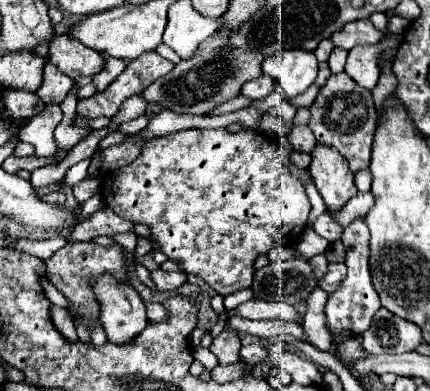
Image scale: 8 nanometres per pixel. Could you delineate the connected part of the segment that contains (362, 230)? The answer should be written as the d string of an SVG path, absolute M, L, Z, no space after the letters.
M355 220L351 226L347 226L343 230L343 244L345 244L345 250L347 250L347 256L345 256L345 266L349 268L345 280L341 282L341 286L337 288L337 292L333 292L327 300L327 306L325 306L325 314L327 314L327 328L329 330L351 330L351 332L357 332L357 334L363 334L367 330L367 326L371 324L371 318L373 314L381 308L379 304L379 296L373 288L373 282L371 282L371 276L369 276L369 230L365 226L363 220Z

